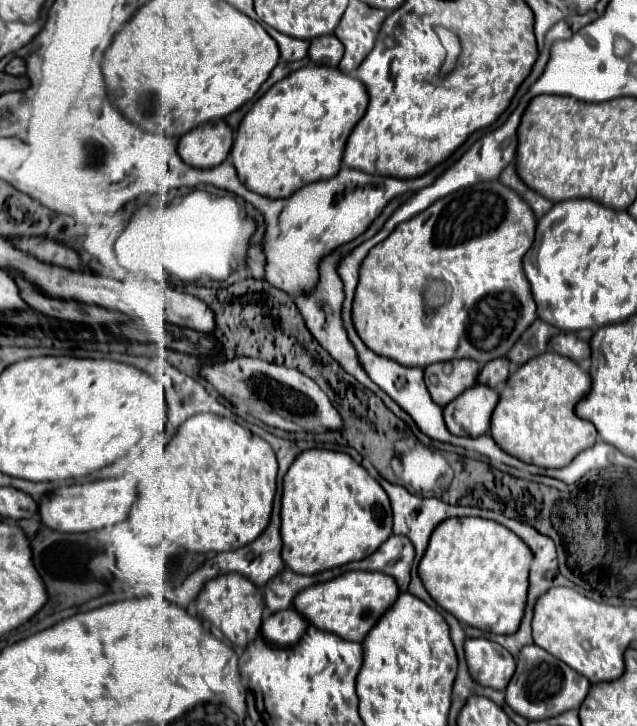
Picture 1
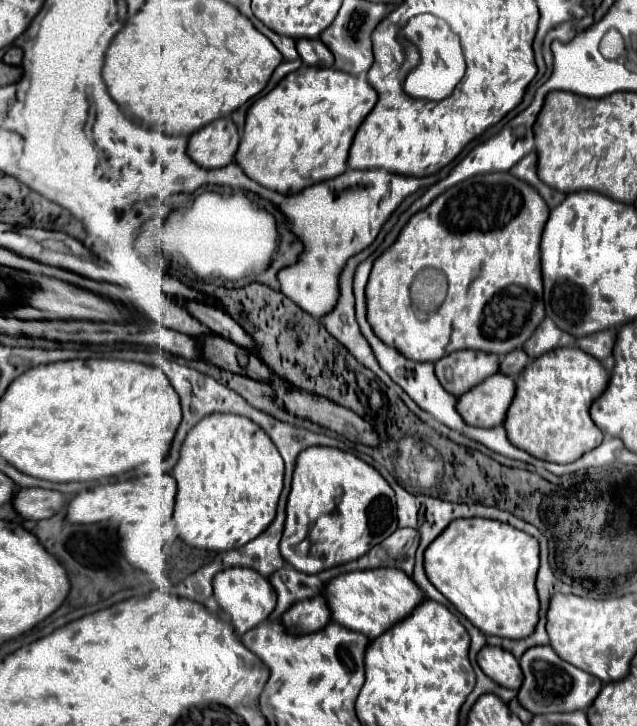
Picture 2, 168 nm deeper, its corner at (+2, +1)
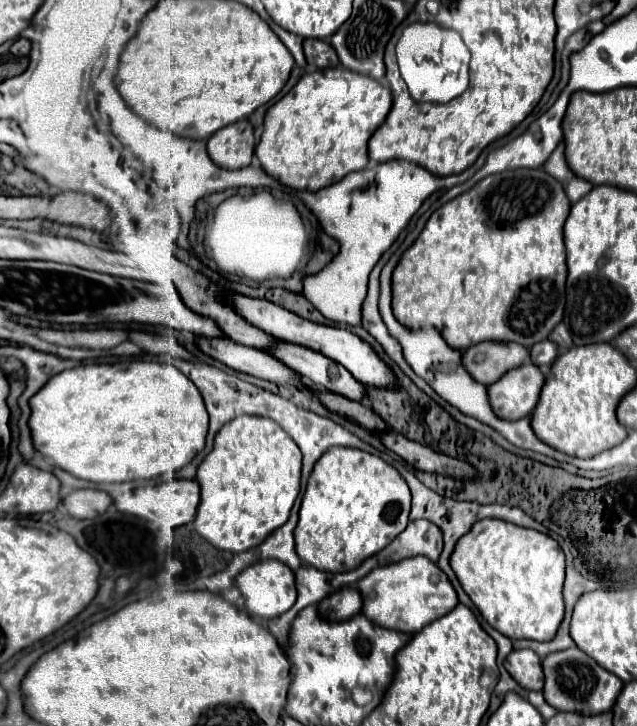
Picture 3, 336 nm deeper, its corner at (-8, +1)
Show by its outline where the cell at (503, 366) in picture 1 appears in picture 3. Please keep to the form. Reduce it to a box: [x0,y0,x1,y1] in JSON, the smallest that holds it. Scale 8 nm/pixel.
[530,341,558,371]

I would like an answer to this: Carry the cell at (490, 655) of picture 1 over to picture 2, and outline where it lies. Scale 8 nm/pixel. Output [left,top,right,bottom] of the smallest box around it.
[476,645,522,689]

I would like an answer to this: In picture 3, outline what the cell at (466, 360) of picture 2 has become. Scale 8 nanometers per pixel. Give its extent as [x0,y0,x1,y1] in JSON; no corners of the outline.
[464,341,530,383]

